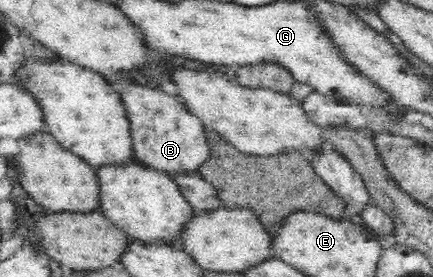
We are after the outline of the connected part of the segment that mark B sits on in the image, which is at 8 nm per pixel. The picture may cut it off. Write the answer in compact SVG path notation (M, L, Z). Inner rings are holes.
M129 83L120 92L132 126L136 161L148 168L167 173L172 179L178 173L195 173L210 159L210 144L204 122L182 108L174 97L162 90Z

